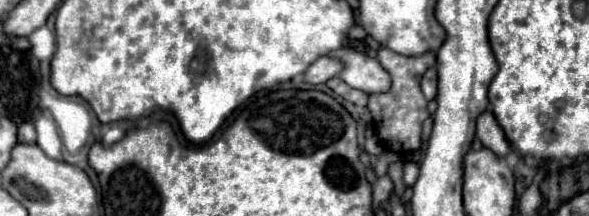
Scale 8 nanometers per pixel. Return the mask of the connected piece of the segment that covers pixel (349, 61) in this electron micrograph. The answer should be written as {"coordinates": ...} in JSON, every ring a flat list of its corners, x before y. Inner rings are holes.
{"coordinates":[[353,47,335,49,329,53,329,57,343,63,339,79,343,79,349,87,361,89,365,93,383,93,389,89,389,73,381,69,377,59]]}

